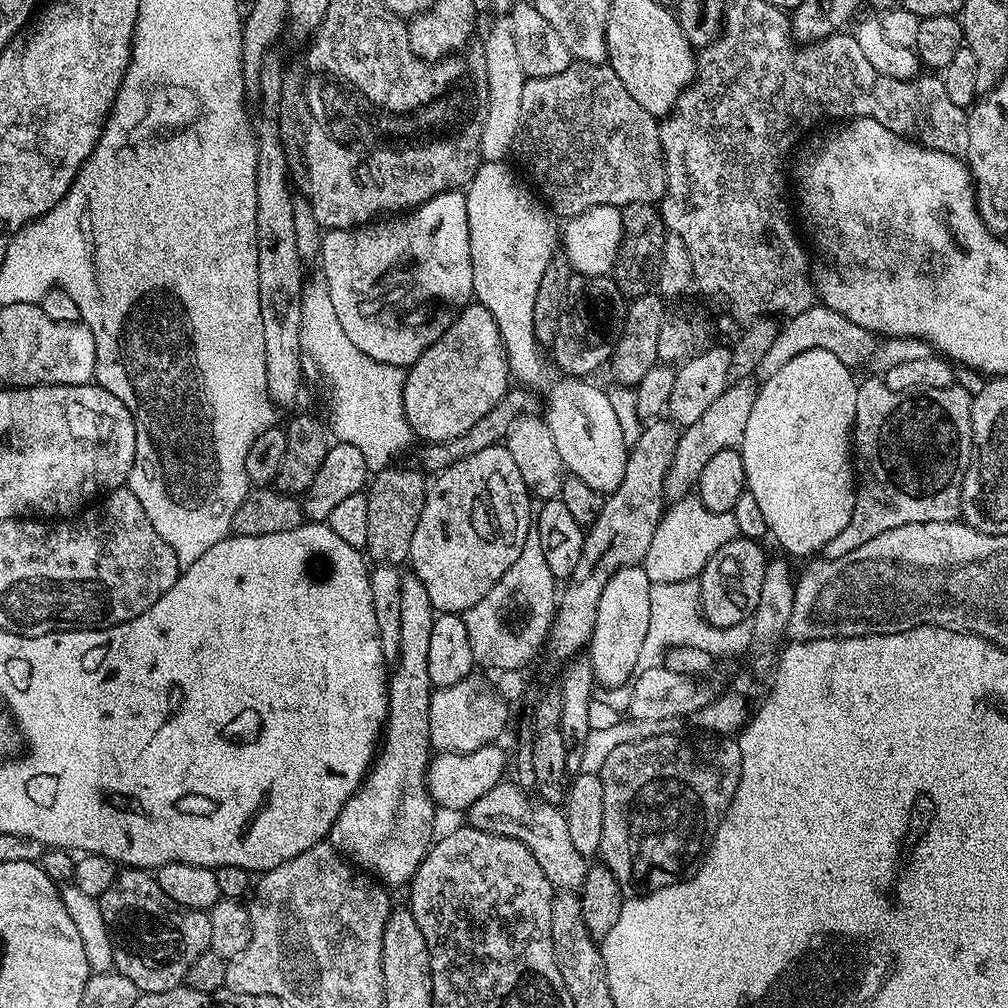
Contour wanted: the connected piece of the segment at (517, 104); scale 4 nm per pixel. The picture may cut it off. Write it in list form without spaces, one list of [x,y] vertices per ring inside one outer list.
[[[496,18],[488,37],[482,40],[486,54],[486,86],[488,87],[488,105],[486,118],[482,122],[482,142],[480,154],[485,161],[503,161],[508,152],[516,146],[516,135],[520,130],[518,118],[522,118],[522,86],[526,79],[518,59],[518,50],[514,43],[514,30],[506,18]]]

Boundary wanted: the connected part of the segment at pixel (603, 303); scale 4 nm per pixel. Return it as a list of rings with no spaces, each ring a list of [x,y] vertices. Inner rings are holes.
[[[573,274],[570,278],[570,286],[566,286],[564,307],[564,311],[560,313],[558,334],[550,346],[551,363],[557,369],[560,367],[565,377],[591,377],[591,372],[598,371],[603,364],[605,367],[612,359],[612,351],[618,342],[620,331],[624,329],[626,298],[618,290],[611,275]]]

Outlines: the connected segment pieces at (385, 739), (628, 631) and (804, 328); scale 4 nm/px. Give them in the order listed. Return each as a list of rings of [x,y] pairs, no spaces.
[[[415,574],[402,575],[402,627],[400,629],[400,656],[394,661],[394,667],[391,669],[388,677],[388,718],[384,722],[384,731],[382,733],[382,747],[377,751],[372,766],[368,770],[367,776],[364,778],[363,784],[349,800],[342,806],[342,810],[338,814],[338,818],[334,822],[334,826],[328,831],[326,840],[331,844],[345,860],[351,862],[357,869],[363,870],[367,875],[375,878],[379,883],[385,886],[393,886],[392,884],[407,885],[412,877],[416,875],[418,866],[424,861],[424,856],[428,853],[430,845],[433,843],[432,823],[436,820],[437,805],[434,803],[432,795],[428,792],[426,777],[428,774],[428,765],[430,763],[430,753],[433,751],[432,739],[430,738],[430,702],[432,701],[432,693],[434,691],[430,682],[430,670],[426,670],[426,657],[430,650],[430,630],[432,624],[436,620],[438,613],[430,602],[430,596],[426,594],[426,586],[422,586],[422,582]]]
[[[643,566],[620,568],[602,598],[598,598],[598,614],[594,622],[594,634],[589,642],[586,655],[592,669],[604,688],[618,688],[627,685],[635,677],[638,654],[645,639],[649,636],[650,590],[653,582],[647,577]]]
[[[813,306],[802,310],[802,314],[787,317],[780,324],[780,333],[778,338],[774,338],[774,343],[770,345],[770,350],[766,354],[766,358],[762,358],[758,363],[755,372],[755,379],[764,383],[778,374],[782,366],[790,362],[792,356],[798,354],[806,354],[806,350],[830,350],[830,354],[842,358],[844,365],[856,368],[858,364],[867,365],[872,359],[872,351],[875,350],[878,340],[875,335],[866,330],[862,330],[862,326],[857,326],[855,322],[850,322],[850,318],[846,318],[842,314],[838,314],[838,310],[830,310],[823,306]]]

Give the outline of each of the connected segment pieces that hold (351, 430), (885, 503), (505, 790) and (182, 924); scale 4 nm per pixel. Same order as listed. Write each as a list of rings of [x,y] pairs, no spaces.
[[[323,278],[310,279],[301,290],[301,362],[303,375],[310,378],[317,372],[324,388],[328,391],[327,423],[330,432],[339,443],[356,447],[366,462],[369,473],[380,472],[393,463],[392,460],[413,439],[412,427],[406,422],[406,414],[402,406],[404,393],[405,369],[390,366],[386,362],[378,362],[370,358],[370,354],[362,354],[350,338],[346,338],[346,330],[342,330],[338,322],[338,314],[334,314],[334,305],[330,298],[328,283]]]
[[[861,379],[856,386],[858,406],[856,407],[856,427],[852,430],[854,445],[854,471],[856,473],[856,501],[850,522],[835,538],[830,538],[822,549],[825,560],[842,558],[870,538],[886,534],[898,526],[925,524],[926,522],[946,522],[960,516],[960,495],[964,485],[966,470],[972,465],[972,397],[971,391],[953,386],[942,390],[925,392],[899,392],[890,390],[883,379]]]
[[[513,781],[495,784],[482,798],[467,809],[469,825],[483,832],[497,833],[522,841],[537,859],[542,872],[555,889],[577,891],[585,882],[590,864],[588,858],[578,853],[571,840],[563,811],[554,804],[529,799],[529,793]]]
[[[130,867],[117,871],[110,890],[98,899],[102,918],[108,924],[112,945],[117,951],[113,969],[130,978],[141,994],[181,987],[198,954],[210,949],[208,913],[178,906],[178,902],[166,898],[151,871]]]

